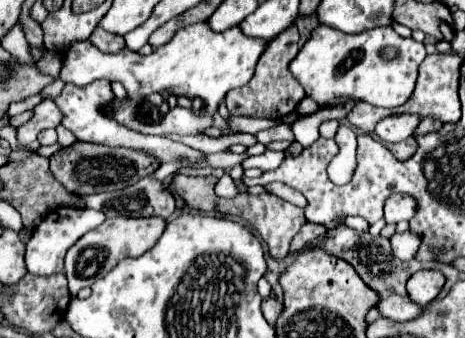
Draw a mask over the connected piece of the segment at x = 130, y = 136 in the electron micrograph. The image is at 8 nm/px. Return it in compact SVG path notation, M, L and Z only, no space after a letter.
M94 81L92 85L86 85L84 89L76 87L76 85L64 85L62 93L56 97L56 105L60 107L60 111L64 113L64 121L62 125L66 129L70 129L80 141L90 141L90 143L100 143L100 145L110 145L110 147L130 147L130 149L144 149L146 153L156 153L156 157L160 157L162 163L166 161L180 161L180 159L188 159L188 161L196 161L198 157L202 157L200 151L194 151L178 141L170 141L164 137L154 137L154 135L142 135L136 133L124 125L120 125L116 119L112 119L110 115L102 113L100 107L104 101L114 101L114 93L110 89L108 81Z

